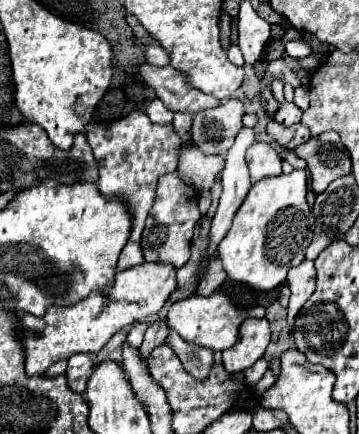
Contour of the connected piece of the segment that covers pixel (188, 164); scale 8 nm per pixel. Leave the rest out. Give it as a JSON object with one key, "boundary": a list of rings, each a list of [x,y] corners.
{"boundary":[[[179,148],[177,174],[187,184],[207,192],[223,168],[221,156],[207,156],[197,148]]]}

